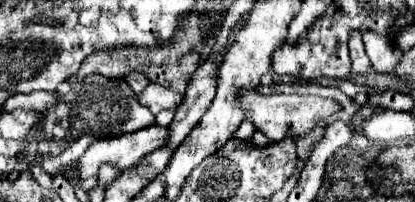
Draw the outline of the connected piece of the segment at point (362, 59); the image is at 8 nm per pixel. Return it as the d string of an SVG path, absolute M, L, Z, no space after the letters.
M352 32L352 38L350 38L348 46L350 46L350 58L352 58L352 72L366 74L370 70L370 60L368 60L366 50L364 50L362 34L360 32Z

